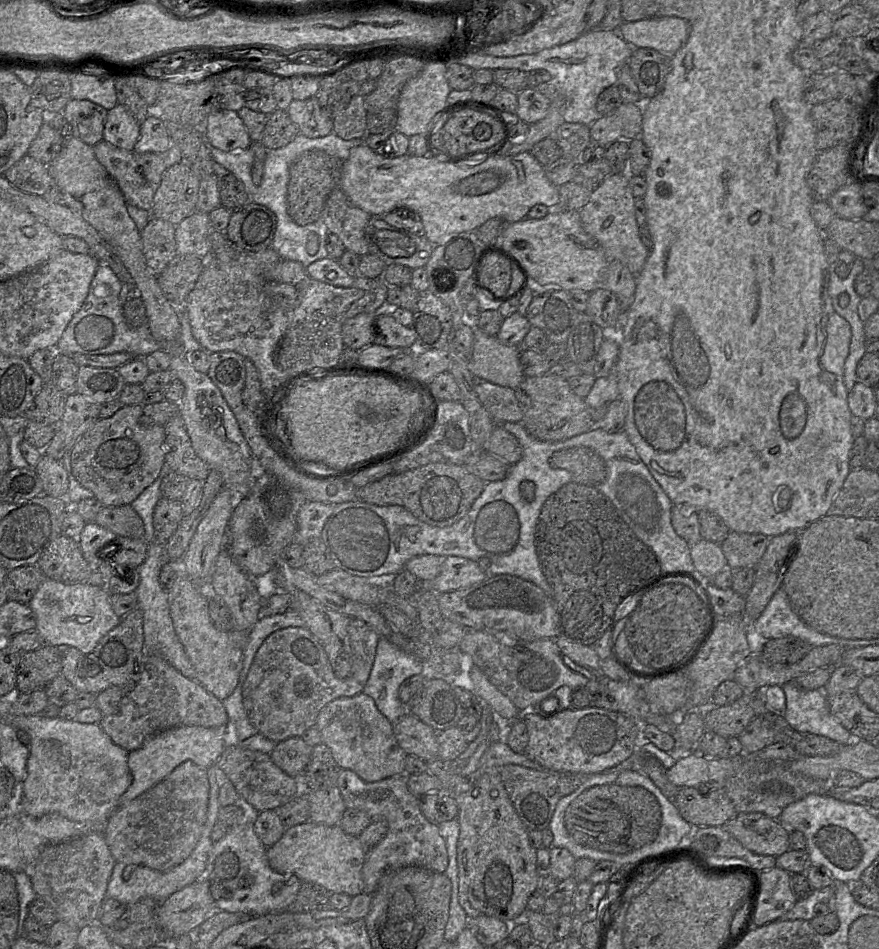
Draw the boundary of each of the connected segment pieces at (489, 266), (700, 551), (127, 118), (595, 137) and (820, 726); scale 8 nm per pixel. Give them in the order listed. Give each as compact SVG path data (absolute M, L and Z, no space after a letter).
M488 253L478 271L479 285L497 300L504 300L512 283L511 263L498 253Z
M701 538L691 545L691 558L695 573L709 582L715 575L727 567L727 561L721 545Z
M118 103L107 111L103 141L119 149L133 151L139 132L140 122L127 107Z
M622 103L615 111L603 115L589 127L592 143L604 147L618 140L639 138L642 130L642 105Z
M793 681L782 685L786 696L783 717L792 729L811 733L847 745L861 741L831 714L823 690L806 690Z

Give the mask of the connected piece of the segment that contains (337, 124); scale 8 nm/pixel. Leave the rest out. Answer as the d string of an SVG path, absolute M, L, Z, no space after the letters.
M353 96L347 104L333 114L333 133L339 138L351 141L366 136L365 97Z

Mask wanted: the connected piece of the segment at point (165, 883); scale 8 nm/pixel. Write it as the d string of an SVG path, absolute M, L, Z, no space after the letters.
M206 768L205 771L209 786L207 818L200 838L193 850L183 861L165 871L159 871L141 865L116 862L108 882L106 897L116 899L127 906L145 898L150 898L159 903L194 880L199 879L202 875L205 875L209 852L213 846L211 831L218 820L218 812L221 807L218 802L218 784L215 772L210 772L209 768Z

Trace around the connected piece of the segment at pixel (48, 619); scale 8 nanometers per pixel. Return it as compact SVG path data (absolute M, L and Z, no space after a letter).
M44 579L28 603L36 618L35 631L43 644L69 645L89 654L98 641L121 621L112 608L111 596L106 587L87 582L63 583Z

